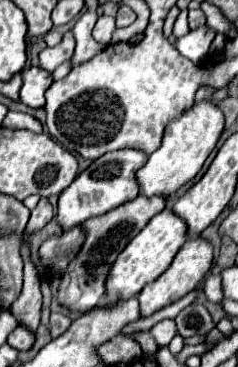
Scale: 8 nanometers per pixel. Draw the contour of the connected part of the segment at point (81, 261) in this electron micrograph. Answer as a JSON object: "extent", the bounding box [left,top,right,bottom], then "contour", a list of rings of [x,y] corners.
{"extent":[58,195,166,311],"contour":[[[138,195],[134,201],[128,201],[102,217],[92,217],[82,227],[86,227],[86,243],[82,245],[82,251],[76,255],[74,263],[66,269],[66,273],[60,279],[60,289],[58,289],[58,301],[66,305],[70,311],[90,311],[102,301],[104,295],[104,279],[110,271],[110,263],[120,255],[120,251],[126,247],[126,243],[138,235],[146,223],[158,215],[166,207],[166,199],[156,195],[154,199],[146,199],[146,195]]]}

